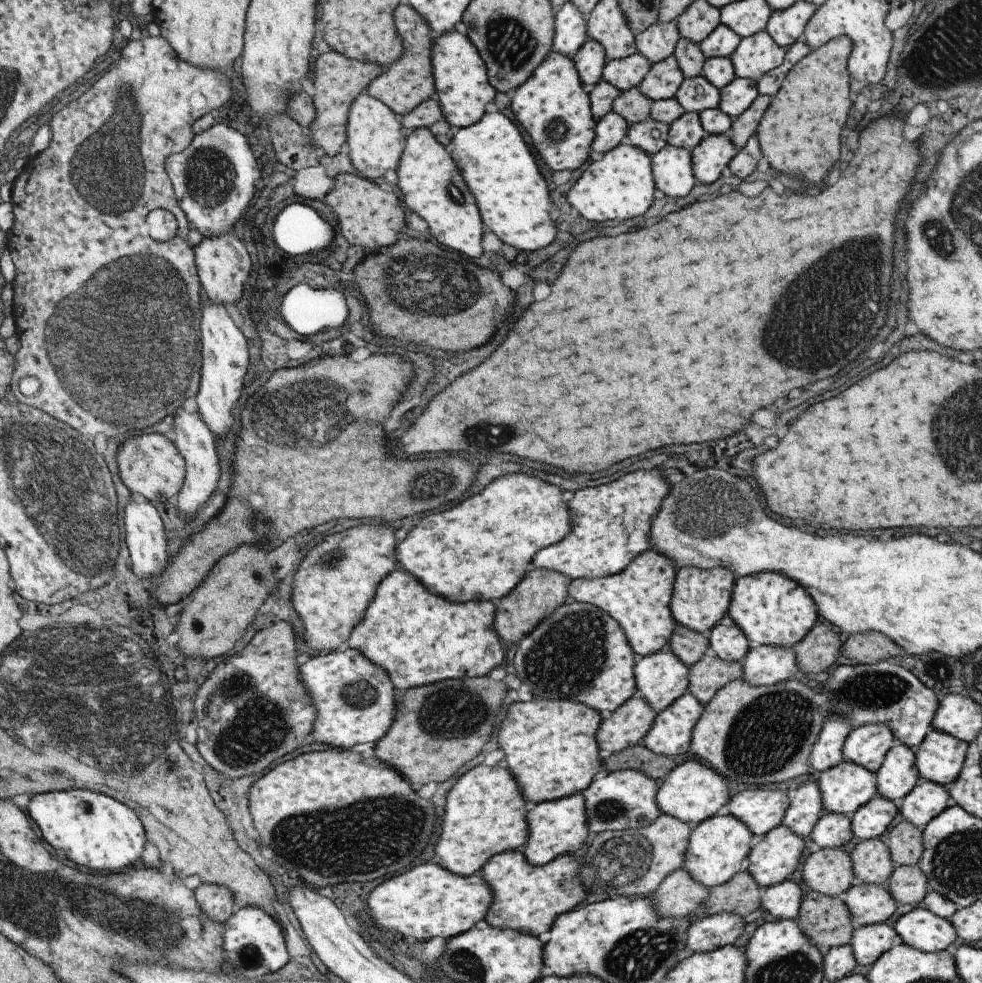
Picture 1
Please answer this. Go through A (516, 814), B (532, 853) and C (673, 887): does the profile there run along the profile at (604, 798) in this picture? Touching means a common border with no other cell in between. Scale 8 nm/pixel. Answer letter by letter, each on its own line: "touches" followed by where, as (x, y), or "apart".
A: apart
B: touches (584, 813)
C: apart

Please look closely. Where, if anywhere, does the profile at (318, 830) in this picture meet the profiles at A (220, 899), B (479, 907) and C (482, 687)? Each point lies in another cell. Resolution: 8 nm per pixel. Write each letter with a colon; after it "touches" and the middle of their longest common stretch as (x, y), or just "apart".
A: apart
B: touches (399, 871)
C: touches (395, 770)

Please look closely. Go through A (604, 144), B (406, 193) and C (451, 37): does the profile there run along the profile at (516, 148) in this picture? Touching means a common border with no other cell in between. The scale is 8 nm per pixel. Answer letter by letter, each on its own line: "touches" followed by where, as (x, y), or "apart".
A: apart
B: touches (465, 186)
C: touches (471, 123)

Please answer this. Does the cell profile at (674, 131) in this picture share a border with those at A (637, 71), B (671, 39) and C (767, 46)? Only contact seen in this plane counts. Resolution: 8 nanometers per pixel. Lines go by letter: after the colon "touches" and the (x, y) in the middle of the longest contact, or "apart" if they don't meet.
A: apart
B: apart
C: apart

